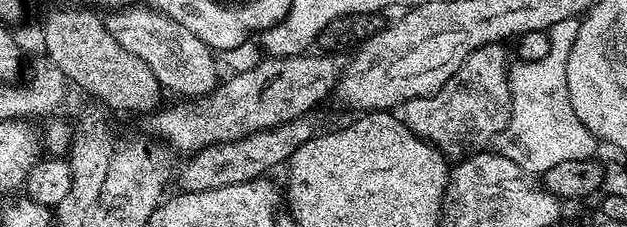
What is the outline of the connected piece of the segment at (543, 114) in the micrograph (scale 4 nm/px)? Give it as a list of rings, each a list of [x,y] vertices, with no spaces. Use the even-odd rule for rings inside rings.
[[[572,18],[571,20],[559,20],[559,24],[555,24],[549,29],[549,51],[547,56],[543,56],[543,60],[535,60],[534,62],[514,61],[509,67],[509,91],[513,97],[513,107],[511,108],[511,116],[509,123],[505,125],[505,130],[499,136],[499,153],[507,156],[507,160],[515,160],[515,164],[519,164],[519,168],[526,170],[528,174],[534,176],[544,176],[548,170],[555,168],[555,164],[563,164],[563,160],[579,160],[580,158],[592,158],[595,151],[593,149],[599,146],[598,139],[594,138],[589,129],[579,120],[579,116],[575,116],[575,112],[571,108],[571,96],[567,92],[567,56],[571,56],[571,48],[575,48],[575,36],[581,27],[581,18]]]

